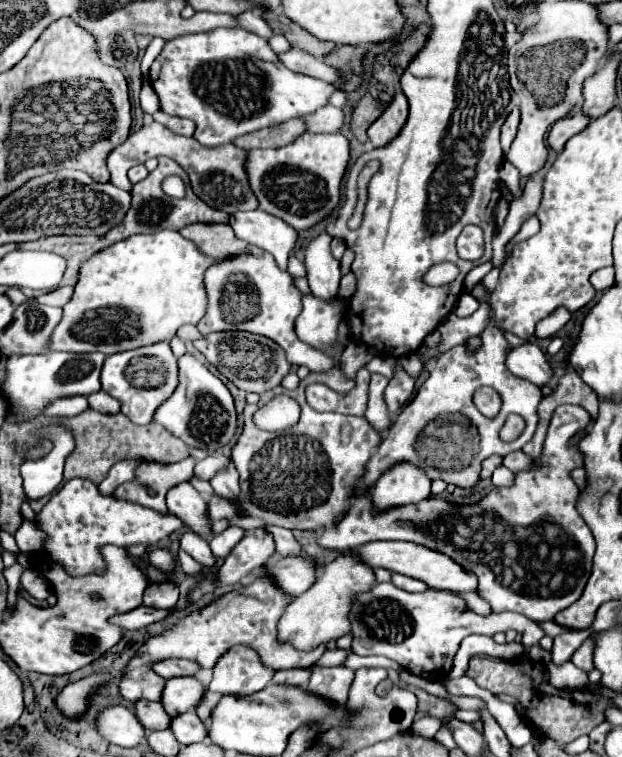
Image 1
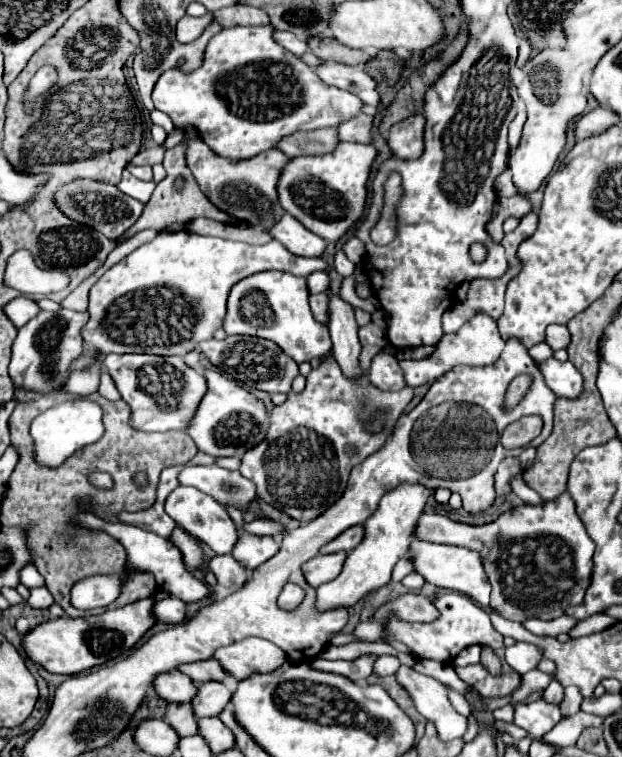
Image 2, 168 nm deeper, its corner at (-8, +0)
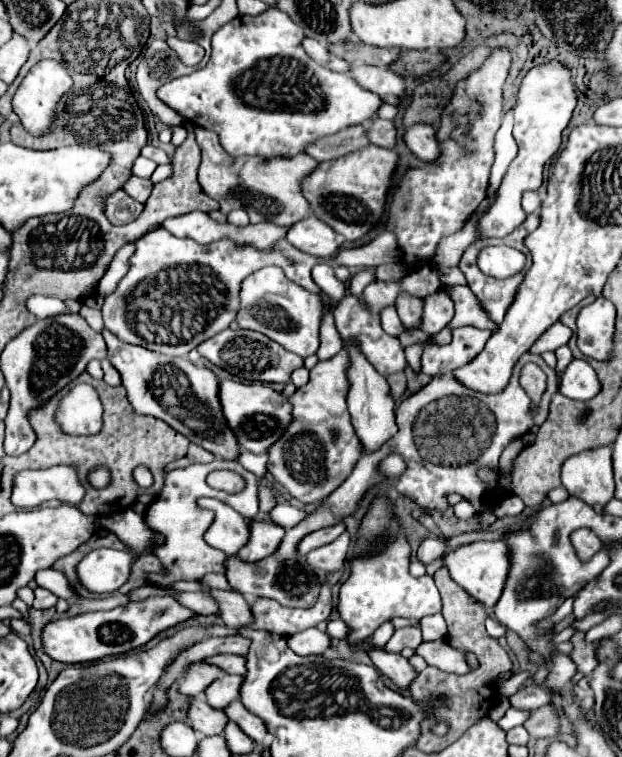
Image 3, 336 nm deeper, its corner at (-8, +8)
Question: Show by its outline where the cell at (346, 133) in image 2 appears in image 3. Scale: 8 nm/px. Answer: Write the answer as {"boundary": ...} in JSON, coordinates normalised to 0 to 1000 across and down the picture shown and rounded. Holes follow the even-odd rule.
{"boundary":[[[603,157],[600,165],[590,173],[593,186],[600,192],[619,194],[619,197],[632,197],[638,189],[638,170],[632,160],[616,160],[616,157]]]}

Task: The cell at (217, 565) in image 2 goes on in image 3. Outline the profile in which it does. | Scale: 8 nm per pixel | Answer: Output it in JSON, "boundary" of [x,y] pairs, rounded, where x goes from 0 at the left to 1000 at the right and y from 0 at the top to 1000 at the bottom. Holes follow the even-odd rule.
{"boundary":[[[436,733],[410,744],[391,744],[384,736],[368,736],[362,749],[365,749],[368,773],[391,786],[429,789],[429,791],[442,791],[458,802],[490,802],[490,804],[506,799],[513,789],[516,768],[510,765],[506,752],[494,744],[490,736],[484,741],[452,741],[449,736]]]}

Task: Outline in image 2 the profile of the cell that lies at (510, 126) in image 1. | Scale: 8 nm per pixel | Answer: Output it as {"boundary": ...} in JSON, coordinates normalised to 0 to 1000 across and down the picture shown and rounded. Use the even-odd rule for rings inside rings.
{"boundary":[[[838,147],[818,165],[818,194],[822,194],[822,202],[828,202],[834,186],[838,186],[838,173],[841,173],[841,162],[847,157],[847,149]]]}

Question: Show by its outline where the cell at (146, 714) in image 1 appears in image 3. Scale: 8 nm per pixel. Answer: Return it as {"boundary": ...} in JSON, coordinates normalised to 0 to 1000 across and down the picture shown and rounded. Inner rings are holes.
{"boundary":[[[314,921],[307,926],[307,934],[304,934],[304,958],[320,966],[323,971],[349,971],[346,966],[359,968],[362,958],[365,958],[365,947],[362,947],[362,939],[355,937],[342,937],[326,921]]]}

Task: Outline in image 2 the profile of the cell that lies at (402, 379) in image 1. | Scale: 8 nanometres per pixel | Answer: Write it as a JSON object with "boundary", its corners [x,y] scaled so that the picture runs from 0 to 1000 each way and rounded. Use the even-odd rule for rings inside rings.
{"boundary":[[[523,469],[513,480],[510,487],[503,487],[494,495],[494,509],[484,519],[465,519],[461,530],[455,535],[445,535],[436,543],[436,559],[432,559],[432,572],[426,583],[413,585],[410,593],[400,593],[387,604],[387,617],[407,617],[407,635],[413,641],[416,657],[439,667],[442,672],[458,675],[468,686],[477,686],[484,691],[510,686],[529,667],[535,667],[548,651],[558,643],[561,625],[571,614],[584,612],[593,601],[606,598],[622,577],[632,572],[632,564],[638,561],[648,540],[661,532],[664,527],[664,514],[648,511],[632,519],[614,518],[601,511],[590,501],[588,495],[580,498],[555,498],[542,477],[535,477],[535,469]],[[596,551],[606,551],[609,569],[593,569],[590,556]]]}

